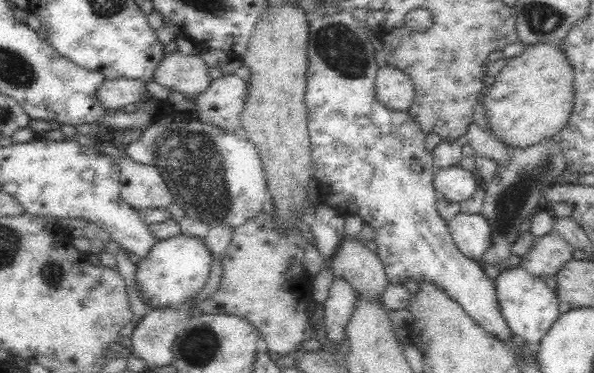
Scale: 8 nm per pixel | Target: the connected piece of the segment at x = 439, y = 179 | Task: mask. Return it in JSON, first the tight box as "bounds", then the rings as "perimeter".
{"bounds":[433,165,478,203],"perimeter":[[[460,165],[434,168],[433,188],[437,196],[460,203],[473,196],[478,181],[471,171]]]}

